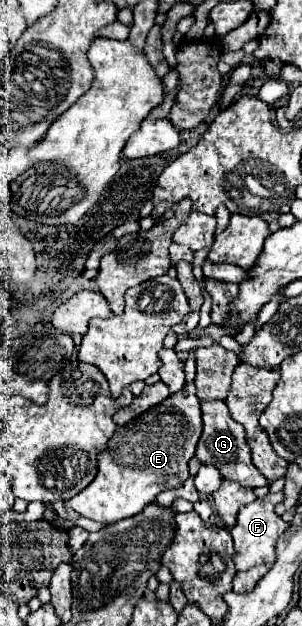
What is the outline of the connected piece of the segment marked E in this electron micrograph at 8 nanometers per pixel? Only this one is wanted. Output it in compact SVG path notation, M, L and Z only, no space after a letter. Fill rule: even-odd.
M187 377L187 383L179 393L171 395L131 423L117 427L115 435L107 443L107 449L99 453L97 477L65 505L81 517L103 525L141 513L161 491L179 487L189 477L187 463L195 455L201 429L201 401L195 395L193 379Z

